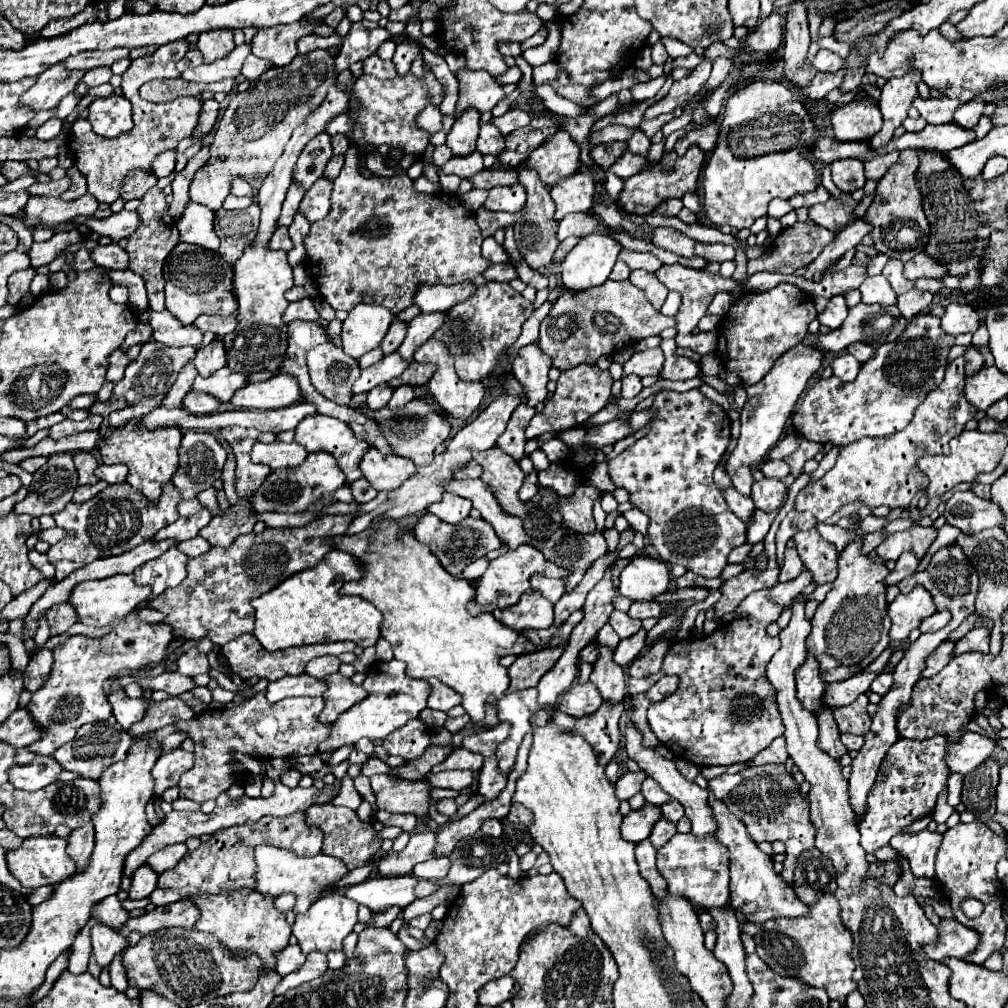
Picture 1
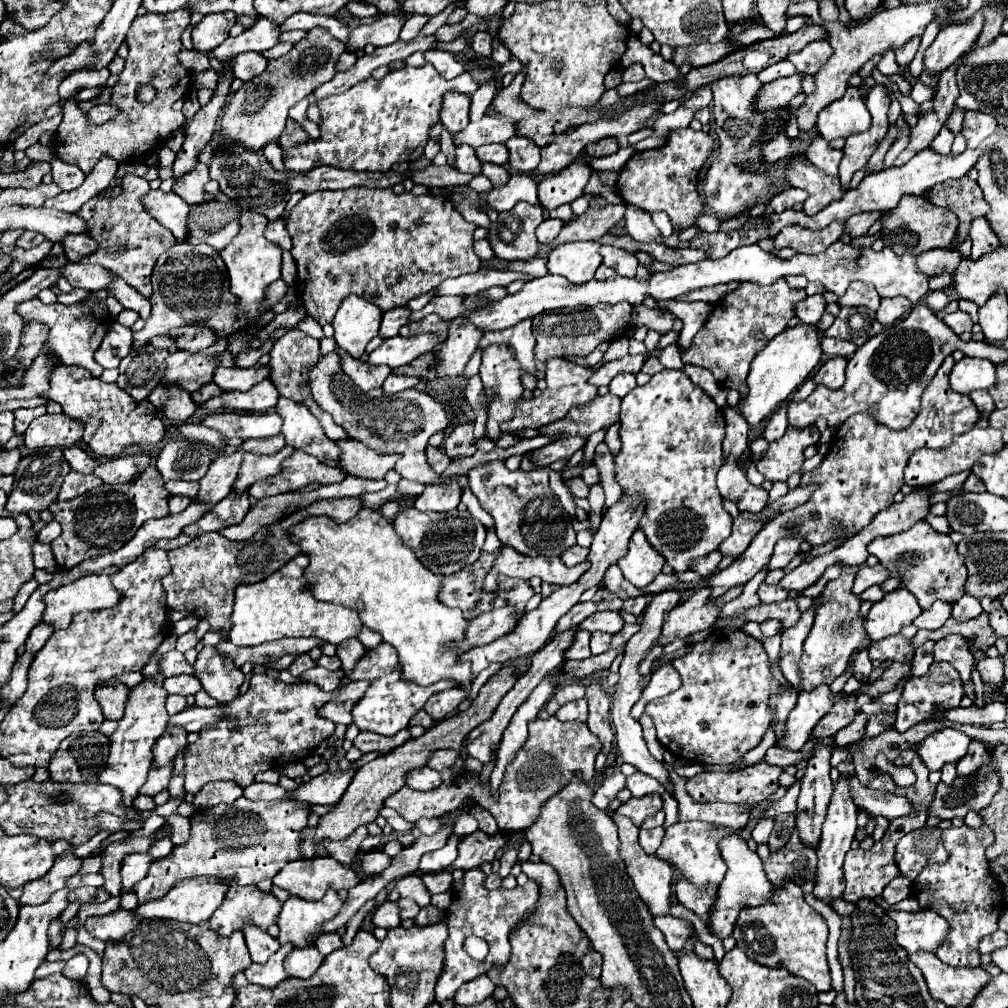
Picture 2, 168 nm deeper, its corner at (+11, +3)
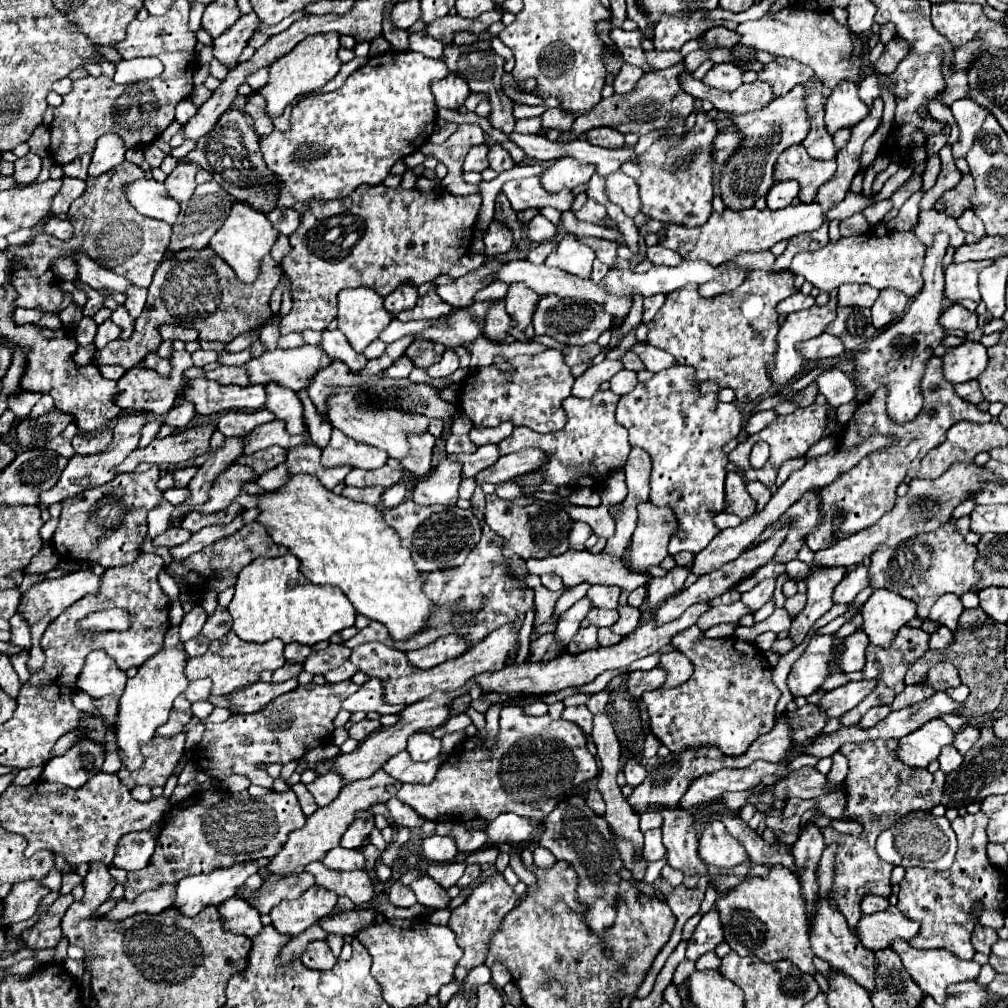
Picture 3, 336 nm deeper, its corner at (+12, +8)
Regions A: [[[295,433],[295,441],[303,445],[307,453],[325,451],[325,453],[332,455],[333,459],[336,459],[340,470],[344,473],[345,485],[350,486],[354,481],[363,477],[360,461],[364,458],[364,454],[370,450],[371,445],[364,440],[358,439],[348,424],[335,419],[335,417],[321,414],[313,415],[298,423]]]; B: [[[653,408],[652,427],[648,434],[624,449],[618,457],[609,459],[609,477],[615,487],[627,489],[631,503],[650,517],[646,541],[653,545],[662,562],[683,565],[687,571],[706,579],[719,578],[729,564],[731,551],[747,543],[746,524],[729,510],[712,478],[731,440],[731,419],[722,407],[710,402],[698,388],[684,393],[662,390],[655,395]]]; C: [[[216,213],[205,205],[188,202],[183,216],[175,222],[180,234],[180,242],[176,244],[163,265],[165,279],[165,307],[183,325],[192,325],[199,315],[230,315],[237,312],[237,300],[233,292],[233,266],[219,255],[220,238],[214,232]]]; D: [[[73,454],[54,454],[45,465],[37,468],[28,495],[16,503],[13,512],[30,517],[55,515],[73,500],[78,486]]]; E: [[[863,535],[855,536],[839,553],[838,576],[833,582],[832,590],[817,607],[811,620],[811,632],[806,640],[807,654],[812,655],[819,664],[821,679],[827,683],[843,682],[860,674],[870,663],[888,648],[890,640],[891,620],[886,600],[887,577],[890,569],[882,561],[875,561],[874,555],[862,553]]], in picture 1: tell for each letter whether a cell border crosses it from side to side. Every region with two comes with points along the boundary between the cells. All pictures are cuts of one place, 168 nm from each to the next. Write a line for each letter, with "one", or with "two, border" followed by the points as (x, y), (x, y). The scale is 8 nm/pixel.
A: one
B: one
C: two, border (180, 242), (187, 242), (218, 252)
D: one
E: one

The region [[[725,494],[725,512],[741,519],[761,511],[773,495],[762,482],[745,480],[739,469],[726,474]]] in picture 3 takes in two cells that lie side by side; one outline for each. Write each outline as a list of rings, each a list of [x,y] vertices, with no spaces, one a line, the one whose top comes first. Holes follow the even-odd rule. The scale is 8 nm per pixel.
[[[737,469],[726,474],[725,478],[725,512],[746,519],[756,512],[756,501],[746,491],[747,480]]]
[[[748,480],[746,484],[746,491],[756,501],[756,513],[766,507],[766,503],[771,499],[770,488],[766,487],[758,480]]]

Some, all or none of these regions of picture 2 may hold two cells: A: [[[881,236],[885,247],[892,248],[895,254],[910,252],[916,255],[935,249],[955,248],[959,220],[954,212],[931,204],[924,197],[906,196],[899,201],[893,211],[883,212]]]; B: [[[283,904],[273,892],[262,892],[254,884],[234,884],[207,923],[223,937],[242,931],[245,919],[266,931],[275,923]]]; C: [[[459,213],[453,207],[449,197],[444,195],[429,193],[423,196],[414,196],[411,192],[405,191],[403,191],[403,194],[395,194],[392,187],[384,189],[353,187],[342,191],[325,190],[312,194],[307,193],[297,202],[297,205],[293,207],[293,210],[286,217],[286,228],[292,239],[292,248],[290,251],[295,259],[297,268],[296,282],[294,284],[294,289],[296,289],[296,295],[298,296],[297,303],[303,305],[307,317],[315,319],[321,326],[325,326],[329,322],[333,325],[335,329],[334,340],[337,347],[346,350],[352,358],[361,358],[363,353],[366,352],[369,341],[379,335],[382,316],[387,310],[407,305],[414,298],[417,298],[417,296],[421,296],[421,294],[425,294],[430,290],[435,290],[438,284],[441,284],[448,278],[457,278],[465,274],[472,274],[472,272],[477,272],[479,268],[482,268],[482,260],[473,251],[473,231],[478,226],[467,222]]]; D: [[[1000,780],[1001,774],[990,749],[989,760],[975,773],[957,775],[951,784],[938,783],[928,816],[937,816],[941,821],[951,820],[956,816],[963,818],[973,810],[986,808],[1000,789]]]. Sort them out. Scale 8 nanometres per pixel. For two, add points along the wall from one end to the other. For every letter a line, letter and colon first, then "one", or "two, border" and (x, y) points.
A: one
B: one
C: two, border (383, 312), (365, 297), (351, 293), (340, 303), (330, 323)
D: one

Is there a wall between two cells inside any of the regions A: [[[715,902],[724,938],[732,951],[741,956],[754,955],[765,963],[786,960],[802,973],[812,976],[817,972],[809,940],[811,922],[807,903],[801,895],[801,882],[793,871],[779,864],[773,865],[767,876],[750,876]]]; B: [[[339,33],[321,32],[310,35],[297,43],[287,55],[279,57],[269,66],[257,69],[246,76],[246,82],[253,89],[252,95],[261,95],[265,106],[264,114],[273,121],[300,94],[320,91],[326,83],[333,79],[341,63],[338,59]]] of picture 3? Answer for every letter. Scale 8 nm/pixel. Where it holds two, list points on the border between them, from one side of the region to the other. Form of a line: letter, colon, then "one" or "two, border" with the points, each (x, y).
A: one
B: two, border (269, 66), (265, 83), (253, 90)

